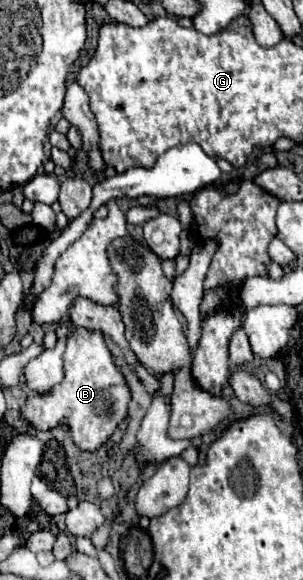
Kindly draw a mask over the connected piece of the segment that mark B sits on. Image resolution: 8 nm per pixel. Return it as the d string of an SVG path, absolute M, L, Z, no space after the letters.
M80 327L68 335L62 383L42 395L26 399L20 415L24 423L36 431L50 431L64 421L70 429L72 441L82 451L98 451L110 439L116 427L128 417L130 401L132 393L126 377L122 375L114 355L106 347L104 337Z

